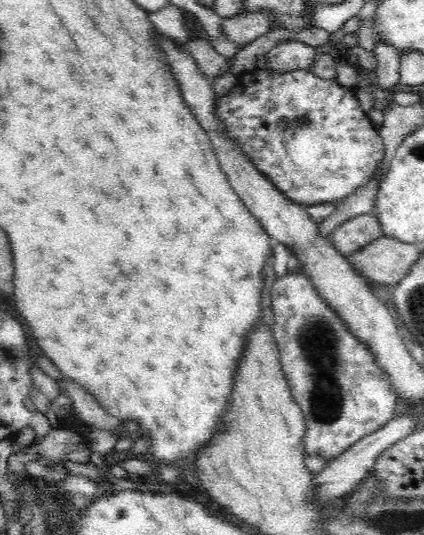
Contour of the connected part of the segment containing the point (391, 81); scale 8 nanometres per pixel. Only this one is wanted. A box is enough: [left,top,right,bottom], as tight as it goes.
[374,41,400,94]

